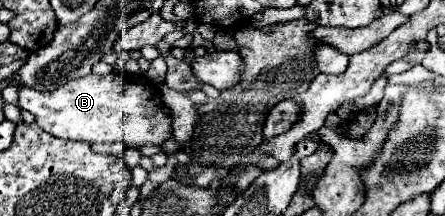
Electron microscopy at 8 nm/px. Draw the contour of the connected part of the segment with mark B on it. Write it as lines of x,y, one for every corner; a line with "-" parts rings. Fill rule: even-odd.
88,74
82,76
78,80
70,80
68,84
52,90
52,92
40,92
34,88
26,88
20,86
18,90
18,108
20,110
28,110
30,114
34,114
36,124
58,138
64,140
86,140
86,142
126,142
130,146
142,146
142,144
162,144
170,134
172,134
172,122
168,120
168,116
164,116
162,106
158,104
158,100
154,100
154,95
158,92
152,92
151,89
140,90
140,76
132,76
132,74
106,74
106,76
98,76
98,74

